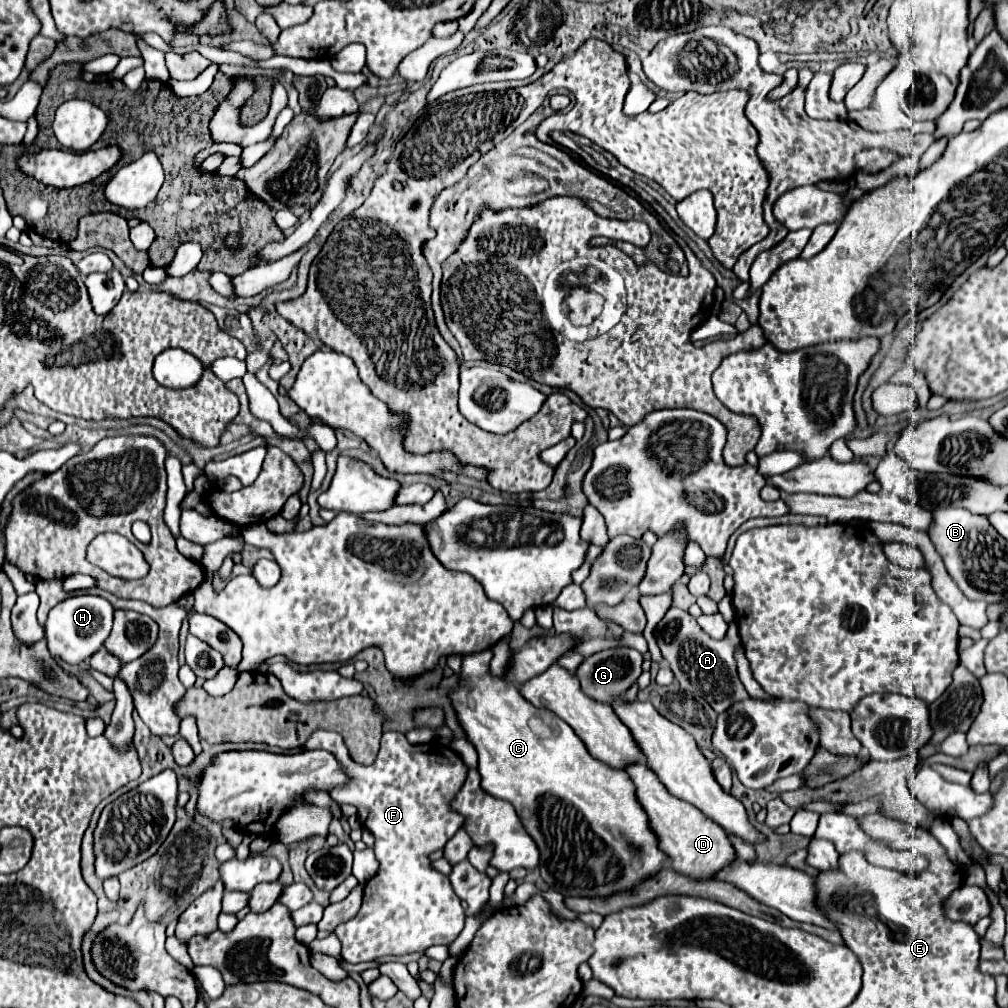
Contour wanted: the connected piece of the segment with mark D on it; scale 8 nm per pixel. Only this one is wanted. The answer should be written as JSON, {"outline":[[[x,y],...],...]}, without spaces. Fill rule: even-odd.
{"outline":[[[643,762],[627,764],[623,770],[633,780],[637,802],[647,812],[649,826],[659,840],[659,850],[669,856],[673,870],[691,878],[713,878],[717,870],[721,870],[727,862],[733,860],[735,850],[731,848],[731,842],[719,824],[707,818],[693,804],[669,794],[669,790],[659,782],[657,774],[653,774]]]}

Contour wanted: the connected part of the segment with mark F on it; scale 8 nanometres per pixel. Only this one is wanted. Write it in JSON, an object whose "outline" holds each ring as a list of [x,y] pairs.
{"outline":[[[327,730],[313,732],[303,744],[303,750],[327,750],[341,764],[343,772],[349,776],[349,782],[331,790],[331,798],[335,802],[349,802],[357,808],[359,822],[375,836],[375,856],[381,862],[379,872],[365,884],[365,896],[357,916],[335,928],[335,934],[341,940],[341,954],[345,962],[359,964],[387,954],[401,956],[401,950],[425,950],[427,944],[453,942],[455,936],[463,930],[465,912],[449,878],[429,866],[431,862],[427,854],[433,850],[441,850],[447,840],[453,838],[455,832],[463,826],[463,818],[447,808],[447,800],[451,800],[459,792],[459,786],[463,786],[463,778],[467,776],[467,766],[463,764],[463,760],[443,744],[413,746],[401,732],[383,732],[381,750],[371,766],[359,766],[357,762],[351,762],[347,748],[343,746],[343,738]]]}

